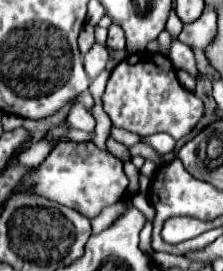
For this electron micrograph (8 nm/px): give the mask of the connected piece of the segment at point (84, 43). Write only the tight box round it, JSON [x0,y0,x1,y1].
[79,27,95,53]

